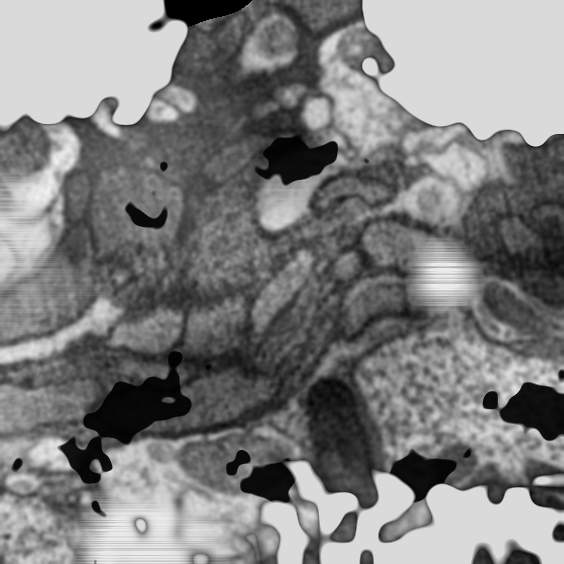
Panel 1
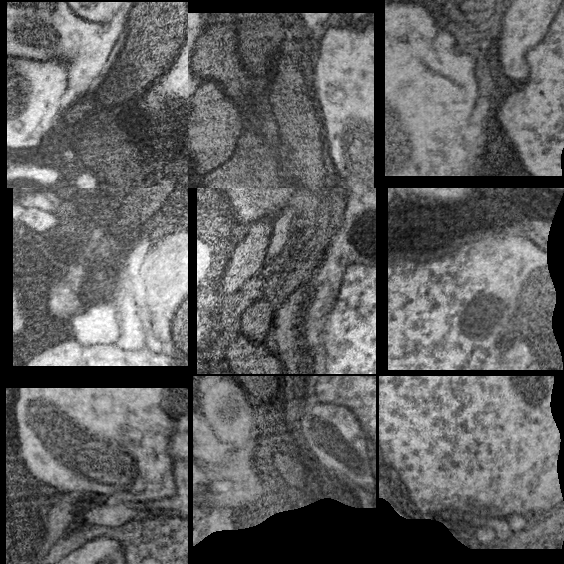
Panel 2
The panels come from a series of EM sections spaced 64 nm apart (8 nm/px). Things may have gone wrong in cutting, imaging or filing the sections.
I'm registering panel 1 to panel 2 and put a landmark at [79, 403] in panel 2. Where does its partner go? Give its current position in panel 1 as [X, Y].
[354, 81]

